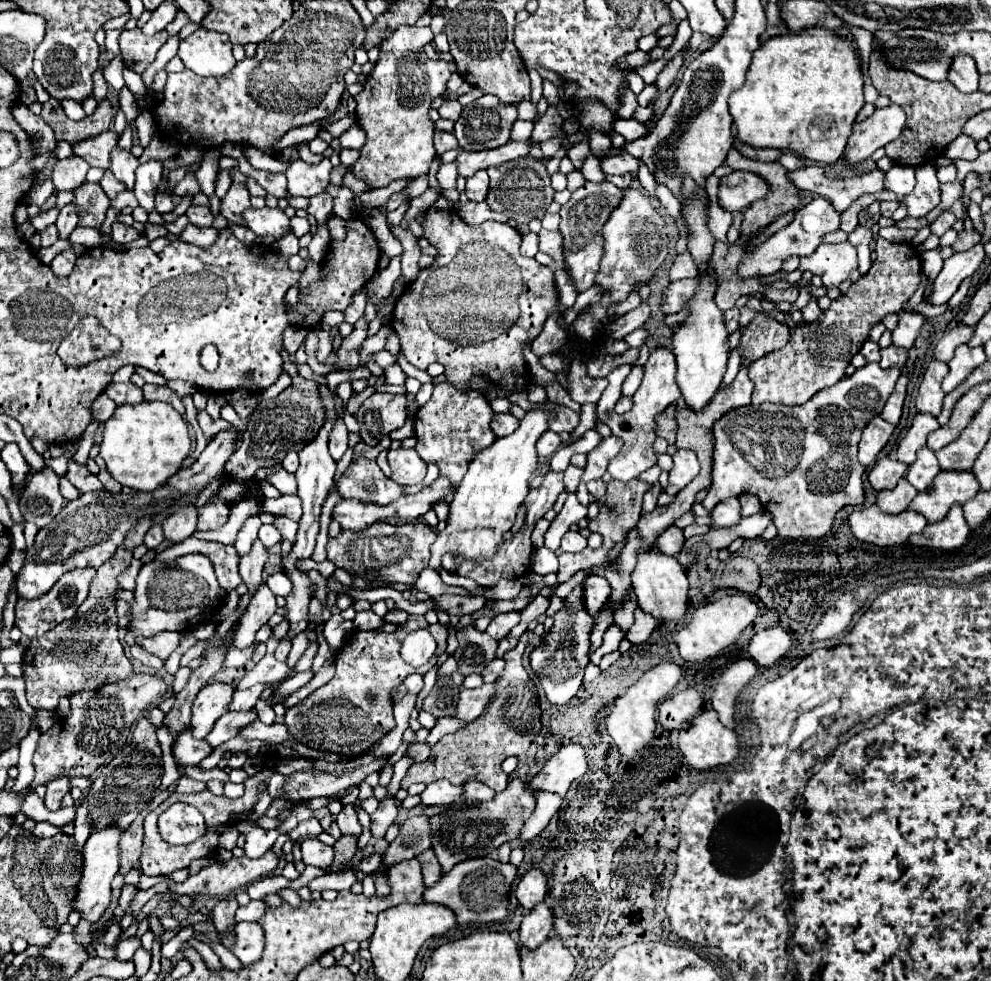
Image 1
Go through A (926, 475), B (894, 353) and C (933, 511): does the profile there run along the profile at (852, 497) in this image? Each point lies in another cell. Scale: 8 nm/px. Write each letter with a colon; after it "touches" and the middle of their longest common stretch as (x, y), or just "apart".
A: apart
B: touches (890, 365)
C: apart

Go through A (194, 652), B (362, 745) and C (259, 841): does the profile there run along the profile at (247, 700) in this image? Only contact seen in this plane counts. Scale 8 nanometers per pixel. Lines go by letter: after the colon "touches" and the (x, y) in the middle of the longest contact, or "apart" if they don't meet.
A: apart
B: apart
C: apart

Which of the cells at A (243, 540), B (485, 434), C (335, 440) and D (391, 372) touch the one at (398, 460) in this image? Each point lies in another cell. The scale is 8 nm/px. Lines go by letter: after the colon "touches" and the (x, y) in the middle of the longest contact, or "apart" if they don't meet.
A: apart
B: touches (420, 456)
C: apart
D: apart

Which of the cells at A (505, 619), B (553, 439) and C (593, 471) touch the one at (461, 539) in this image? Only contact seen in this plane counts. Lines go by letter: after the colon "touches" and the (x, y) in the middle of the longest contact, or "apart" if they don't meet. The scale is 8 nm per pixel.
A: apart
B: touches (536, 443)
C: apart

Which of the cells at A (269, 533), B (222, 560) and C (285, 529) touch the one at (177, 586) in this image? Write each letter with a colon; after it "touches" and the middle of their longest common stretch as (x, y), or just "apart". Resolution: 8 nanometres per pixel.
A: apart
B: touches (208, 558)
C: apart

